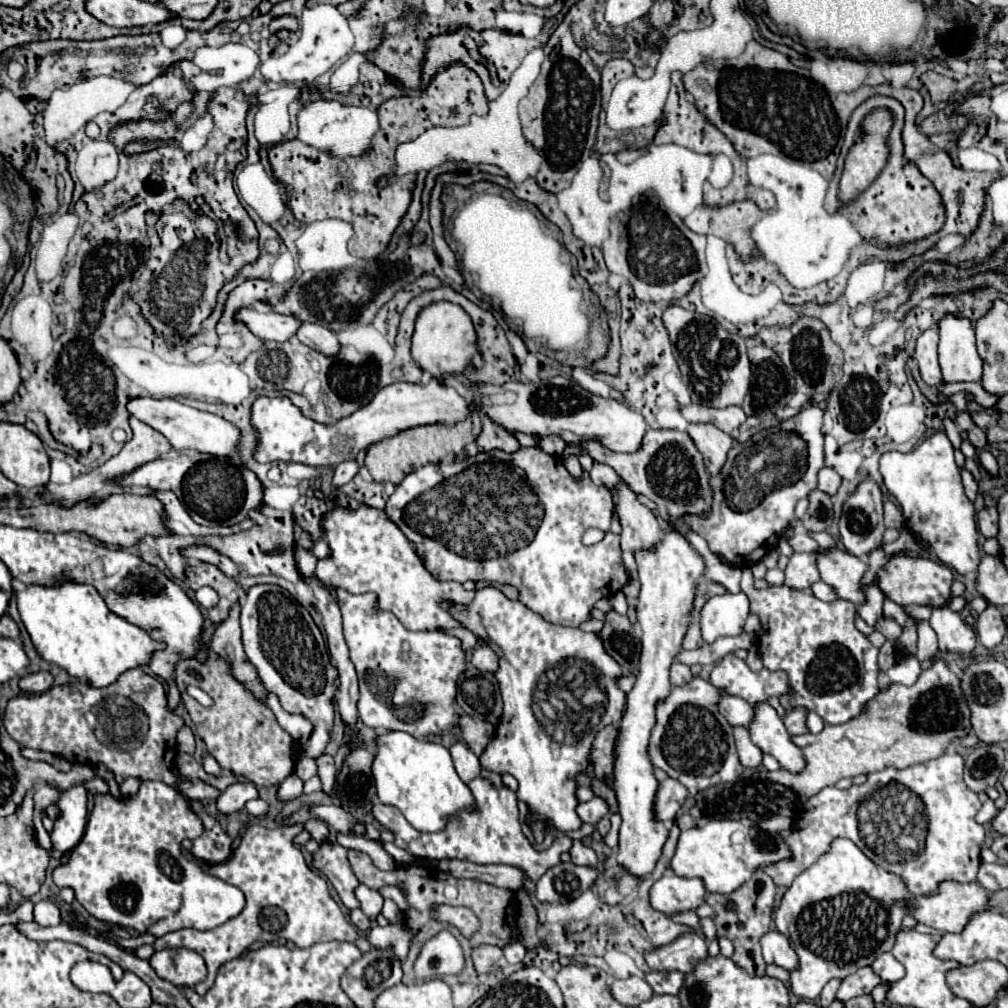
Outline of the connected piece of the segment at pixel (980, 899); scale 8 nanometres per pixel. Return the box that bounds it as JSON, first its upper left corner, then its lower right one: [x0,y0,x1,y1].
[910,882,992,932]

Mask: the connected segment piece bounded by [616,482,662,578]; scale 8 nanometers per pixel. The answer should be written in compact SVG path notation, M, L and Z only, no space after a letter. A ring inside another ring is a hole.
M620 482L618 488L618 516L622 522L620 534L620 548L622 548L622 562L630 578L636 578L636 550L652 550L662 540L662 530L658 518L652 510L642 506L636 500L636 494Z

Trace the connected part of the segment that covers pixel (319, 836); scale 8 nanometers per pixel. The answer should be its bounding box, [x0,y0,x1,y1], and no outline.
[304,818,330,844]

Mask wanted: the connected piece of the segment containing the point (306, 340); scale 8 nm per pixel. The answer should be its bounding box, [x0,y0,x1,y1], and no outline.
[296,322,340,356]

